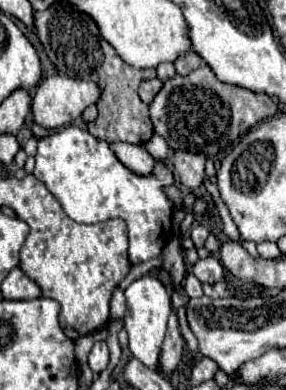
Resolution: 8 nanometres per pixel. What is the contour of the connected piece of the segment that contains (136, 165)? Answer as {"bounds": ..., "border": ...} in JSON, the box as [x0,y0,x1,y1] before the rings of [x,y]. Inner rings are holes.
{"bounds":[110,143,154,175],"border":[[[110,143],[110,149],[136,175],[150,175],[154,171],[154,159],[146,153],[144,145],[130,145],[130,143]]]}

